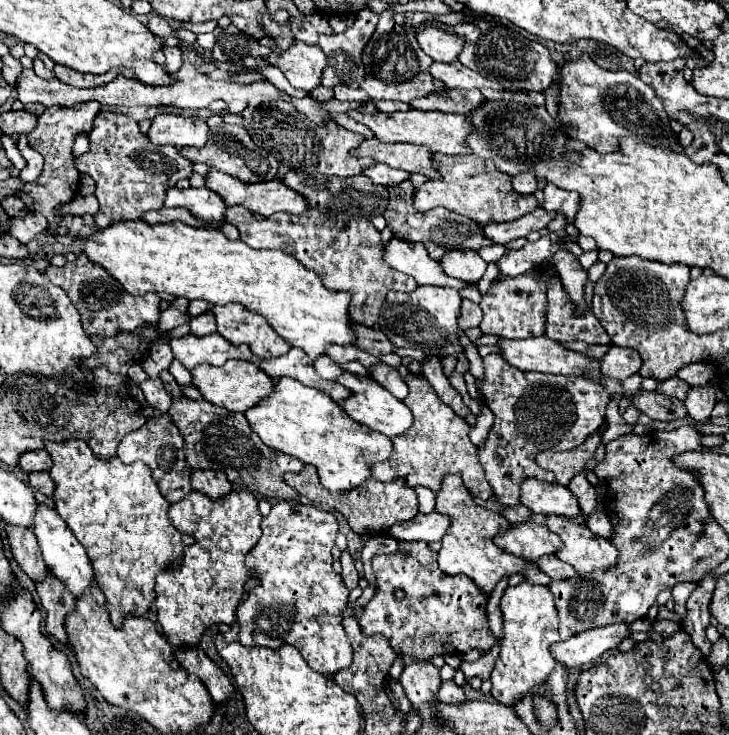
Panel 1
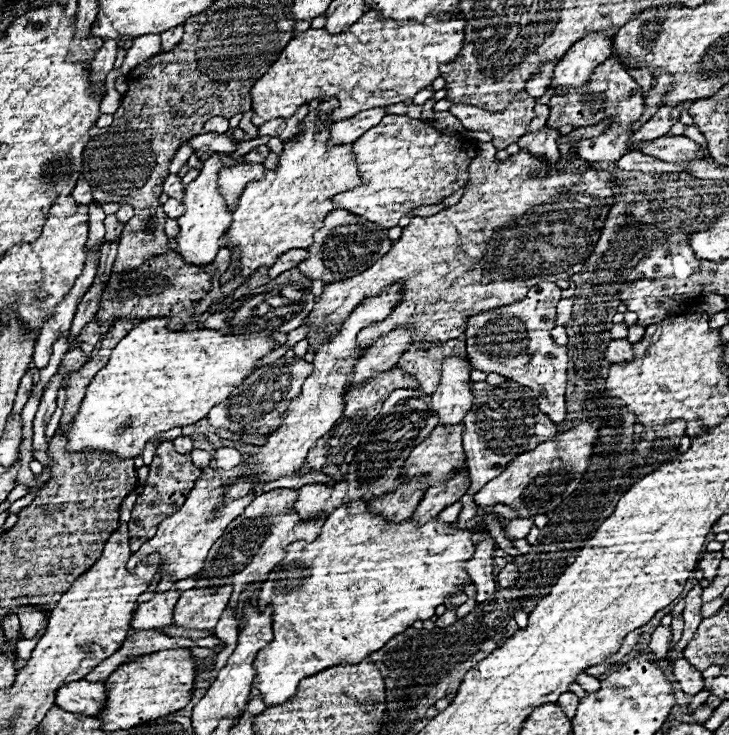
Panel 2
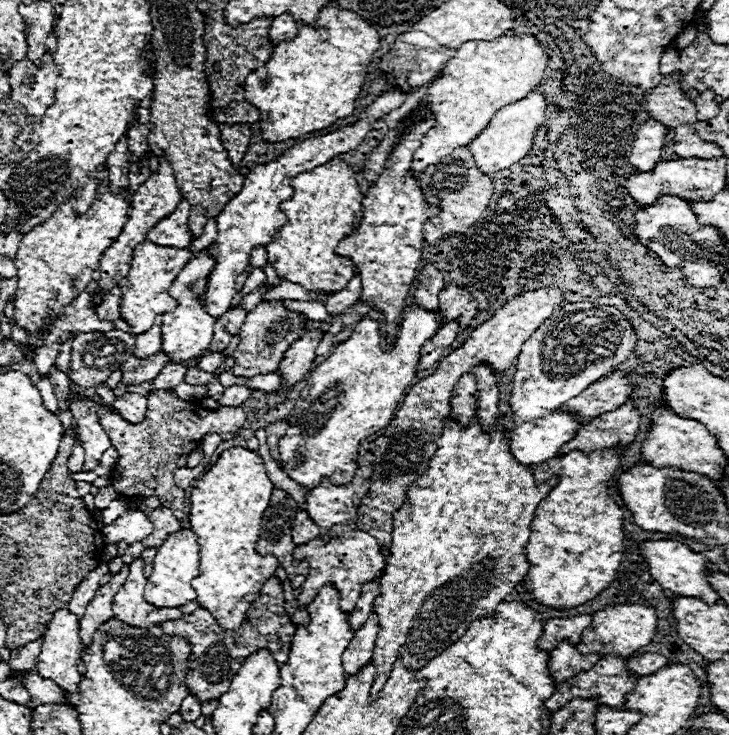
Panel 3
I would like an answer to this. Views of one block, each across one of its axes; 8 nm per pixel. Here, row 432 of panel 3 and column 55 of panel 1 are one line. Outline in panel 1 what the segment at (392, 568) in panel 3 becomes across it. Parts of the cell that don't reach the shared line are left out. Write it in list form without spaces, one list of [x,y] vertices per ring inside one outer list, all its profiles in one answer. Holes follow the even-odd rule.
[[[84,440],[60,444],[46,442],[44,448],[54,460],[48,474],[56,484],[52,494],[56,512],[90,558],[94,580],[106,594],[110,622],[122,626],[124,614],[146,614],[156,598],[154,576],[170,562],[182,558],[184,548],[194,542],[192,536],[184,536],[170,522],[170,504],[160,494],[158,484],[144,462],[122,464],[118,456],[100,458]]]

